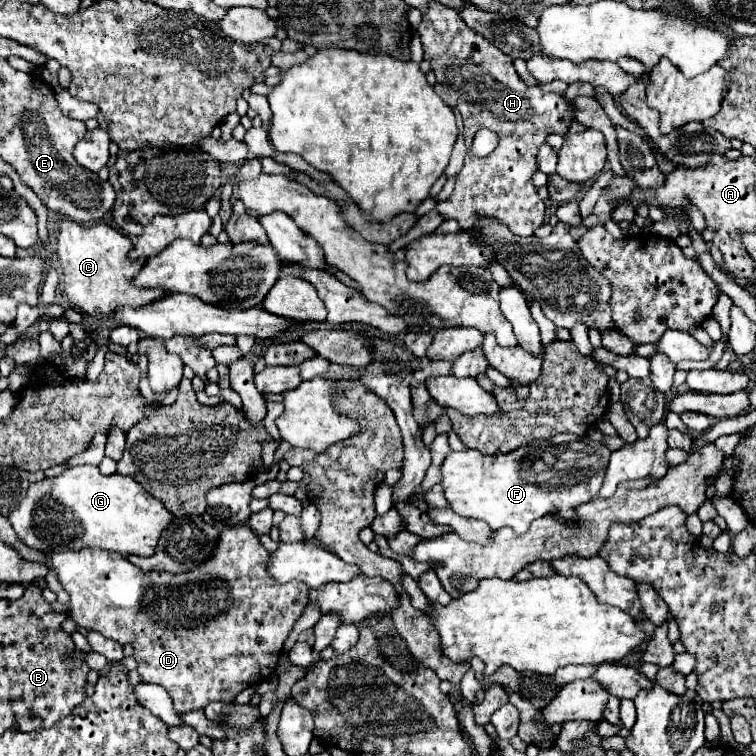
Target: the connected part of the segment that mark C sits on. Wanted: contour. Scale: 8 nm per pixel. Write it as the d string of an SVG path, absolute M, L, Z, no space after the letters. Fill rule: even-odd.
M63 219L59 223L59 231L57 231L57 255L59 255L63 277L65 277L65 295L69 297L71 305L79 307L85 315L103 317L103 315L113 315L119 307L143 307L147 303L155 303L155 299L167 297L169 295L167 291L135 287L131 283L131 279L141 271L141 267L147 261L147 259L135 259L135 261L129 259L127 253L131 251L131 247L133 247L133 241L127 235L113 229L111 225L107 225L107 223L97 223L97 225L85 227L81 223Z

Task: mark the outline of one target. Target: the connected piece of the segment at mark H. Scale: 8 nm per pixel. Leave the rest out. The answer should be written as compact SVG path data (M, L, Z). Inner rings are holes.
M429 1L429 11L423 15L423 21L417 27L417 31L421 37L425 59L435 63L435 65L431 65L431 69L437 77L435 91L447 105L459 109L459 113L463 117L463 125L465 125L467 145L473 143L475 133L481 127L487 127L499 135L497 149L493 153L489 153L487 157L475 157L475 155L465 157L465 165L463 165L461 173L457 175L455 191L451 193L451 197L445 203L437 203L435 209L445 219L459 221L459 225L463 229L471 229L475 225L475 219L479 219L481 215L489 215L489 217L495 217L501 223L505 223L515 235L521 235L521 237L533 235L533 231L539 225L543 225L543 221L545 221L545 203L539 199L537 189L531 181L533 173L539 167L537 151L545 143L545 137L549 133L559 133L559 135L567 133L569 125L575 121L575 117L573 117L575 107L557 93L545 93L539 87L527 87L521 81L521 77L517 75L517 71L513 67L513 59L507 57L501 49L497 49L487 39L479 37L475 31L471 31L455 9L449 9L437 1Z

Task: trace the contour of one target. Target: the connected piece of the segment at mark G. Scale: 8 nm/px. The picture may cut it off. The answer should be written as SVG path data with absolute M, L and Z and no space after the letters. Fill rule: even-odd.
M77 465L55 479L33 483L21 505L9 515L19 541L41 553L47 553L49 549L59 553L99 547L121 555L141 557L151 557L155 553L159 537L173 519L175 515L135 479L119 473L105 477L93 465Z

